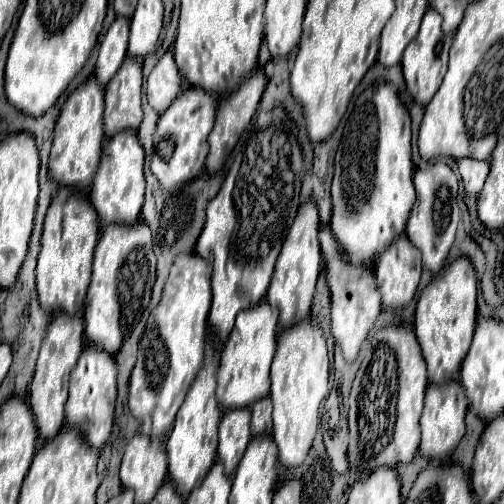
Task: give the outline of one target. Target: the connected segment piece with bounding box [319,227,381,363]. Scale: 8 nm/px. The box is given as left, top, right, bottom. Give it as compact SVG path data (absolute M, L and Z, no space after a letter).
M323 227L319 231L319 241L321 241L323 257L327 261L325 269L327 269L327 281L331 287L331 333L337 345L341 347L345 361L353 363L359 355L361 343L367 339L377 315L381 313L377 281L369 267L355 267L343 259L339 245L331 233L331 227Z

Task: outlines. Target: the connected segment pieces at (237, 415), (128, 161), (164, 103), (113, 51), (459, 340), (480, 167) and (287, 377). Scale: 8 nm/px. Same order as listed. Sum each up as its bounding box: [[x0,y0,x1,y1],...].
[[219,409,251,475],[91,131,145,225],[147,51,181,113],[95,17,129,87],[415,257,477,383],[459,159,489,195],[269,321,329,469]]

